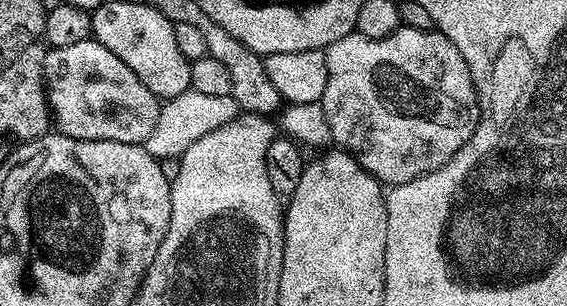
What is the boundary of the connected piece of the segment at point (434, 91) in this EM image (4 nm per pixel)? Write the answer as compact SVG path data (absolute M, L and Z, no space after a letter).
M399 27L392 35L384 39L368 39L364 34L357 31L344 35L336 43L329 45L324 51L326 62L328 63L328 84L324 86L324 95L320 104L323 107L324 115L327 116L328 126L331 127L331 139L337 148L345 149L360 163L360 167L372 174L377 181L381 181L383 186L393 187L403 185L412 179L416 179L425 173L436 171L472 139L472 135L478 126L478 118L482 115L482 109L478 105L478 89L474 86L472 75L468 71L468 63L464 63L464 55L456 51L456 43L448 39L444 34L434 29L407 29Z

